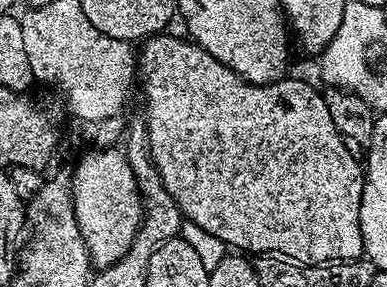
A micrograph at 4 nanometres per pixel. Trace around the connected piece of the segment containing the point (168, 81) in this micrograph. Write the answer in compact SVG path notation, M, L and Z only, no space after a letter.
M164 31L156 33L153 37L148 37L142 42L141 48L137 53L137 73L141 78L141 85L143 81L143 97L147 100L147 114L145 120L147 122L147 143L151 151L151 159L155 162L157 171L160 177L163 178L163 185L169 191L169 195L177 203L177 207L183 213L184 218L190 224L201 227L205 231L209 231L209 235L217 235L217 239L221 239L224 245L230 247L235 251L246 251L251 255L282 255L284 258L290 259L296 263L310 263L313 265L323 265L324 263L342 263L345 261L353 261L364 256L363 243L361 235L361 197L364 181L364 166L361 164L360 158L355 158L347 148L348 142L345 140L342 133L337 131L337 127L333 127L333 119L329 115L329 107L325 107L325 99L320 90L315 90L313 86L306 85L303 81L287 81L288 79L280 79L273 81L269 85L254 85L252 81L245 80L241 75L237 75L225 63L221 63L217 59L213 59L213 55L209 55L209 51L205 51L200 45L195 44L190 39L184 39L182 36L170 37L170 32Z

